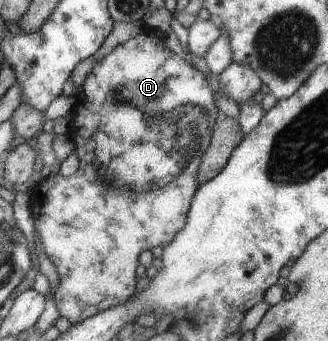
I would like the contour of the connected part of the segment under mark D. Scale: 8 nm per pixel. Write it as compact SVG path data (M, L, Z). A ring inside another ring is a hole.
M150 30L150 32L141 32L126 40L122 44L113 48L98 62L92 64L90 72L86 75L84 82L81 84L81 90L77 97L75 105L76 118L84 120L81 126L72 126L72 140L74 143L74 152L78 158L78 170L69 176L61 176L58 174L50 178L46 178L42 182L38 182L30 191L31 211L34 222L33 228L36 234L40 236L40 246L44 251L44 256L54 264L55 271L58 275L58 286L52 294L52 298L60 316L64 316L70 324L78 324L86 318L94 316L106 310L114 308L122 302L126 302L128 298L132 298L134 292L134 268L138 266L136 256L142 250L148 250L154 246L166 246L168 242L175 237L175 234L186 224L187 210L194 200L196 189L199 188L199 182L196 179L196 173L199 170L200 161L211 142L212 132L215 128L214 120L216 118L216 104L214 104L214 92L210 88L210 84L206 82L206 78L198 70L192 70L192 66L180 58L179 55L170 51L160 36ZM170 183L170 190L156 190L158 186L162 187Z

